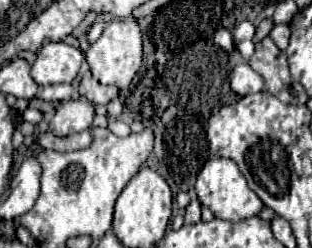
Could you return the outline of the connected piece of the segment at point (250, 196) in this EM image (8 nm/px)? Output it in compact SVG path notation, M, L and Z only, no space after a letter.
M209 159L197 175L195 191L197 191L199 201L205 207L209 207L215 213L215 217L225 219L225 221L241 221L241 219L259 215L261 209L265 207L261 199L257 199L253 191L249 191L245 177L239 173L237 165L231 159Z

